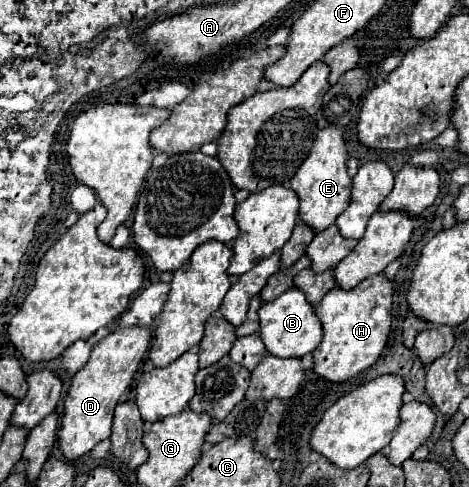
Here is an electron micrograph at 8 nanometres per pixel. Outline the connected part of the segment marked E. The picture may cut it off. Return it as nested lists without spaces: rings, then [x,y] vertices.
[[[326,127],[318,131],[314,147],[310,149],[310,155],[306,157],[306,161],[300,165],[300,169],[290,181],[290,189],[294,189],[294,193],[300,199],[298,217],[314,233],[320,233],[326,227],[330,227],[336,221],[336,217],[348,207],[352,179],[346,173],[346,157],[348,155],[346,155],[342,131],[338,127]]]

